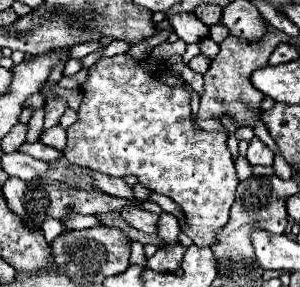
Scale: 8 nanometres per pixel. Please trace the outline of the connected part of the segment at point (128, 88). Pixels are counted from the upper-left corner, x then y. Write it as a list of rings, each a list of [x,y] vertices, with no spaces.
[[[123,53],[123,55],[115,55],[115,57],[103,57],[99,59],[91,69],[89,69],[89,75],[87,75],[87,81],[81,85],[81,91],[83,91],[83,101],[81,101],[81,107],[77,111],[79,119],[77,123],[73,123],[69,129],[67,129],[67,145],[63,149],[63,155],[67,161],[75,163],[75,165],[81,165],[81,167],[87,167],[87,169],[95,169],[95,171],[101,171],[101,173],[107,173],[107,175],[113,175],[113,177],[125,177],[125,175],[133,175],[139,179],[141,185],[145,185],[147,189],[155,191],[155,193],[161,193],[161,195],[167,195],[169,199],[173,199],[183,215],[185,215],[185,221],[181,225],[181,231],[193,239],[193,245],[197,247],[211,247],[217,243],[215,235],[219,229],[223,229],[229,221],[229,209],[233,205],[233,199],[235,199],[235,189],[237,189],[237,171],[235,171],[235,165],[233,165],[233,157],[227,149],[227,131],[197,131],[195,129],[195,123],[193,123],[193,117],[191,117],[191,107],[189,107],[189,101],[191,101],[191,87],[185,87],[185,85],[167,85],[163,81],[157,79],[157,73],[155,71],[149,71],[141,65],[139,59],[133,59],[129,53]]]

